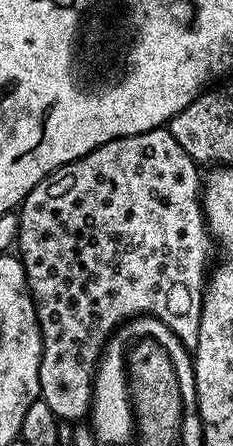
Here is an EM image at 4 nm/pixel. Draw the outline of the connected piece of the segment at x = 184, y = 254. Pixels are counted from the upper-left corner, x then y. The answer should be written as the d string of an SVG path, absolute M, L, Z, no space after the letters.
M154 127L151 131L145 133L137 133L129 137L121 137L120 139L110 139L105 145L101 145L97 149L93 149L85 157L81 157L72 163L66 163L64 167L59 167L52 173L46 175L43 180L32 189L27 198L23 200L18 208L19 216L19 238L17 240L17 251L23 261L25 269L25 277L27 278L27 287L31 291L31 296L35 302L35 312L39 318L39 328L41 329L41 337L43 338L43 348L41 349L41 369L39 370L39 399L49 405L49 409L59 421L65 419L83 419L88 418L91 409L91 398L93 397L93 385L95 384L95 368L99 365L99 356L103 354L103 348L106 347L108 339L115 334L116 330L123 326L128 319L134 319L140 315L151 315L154 319L159 319L165 325L169 325L169 329L173 329L173 333L177 333L177 337L188 349L193 349L197 345L197 333L201 333L201 309L203 308L203 293L207 290L207 281L209 278L209 268L212 266L211 247L213 251L213 240L211 238L211 230L207 228L207 218L203 215L203 201L201 198L201 171L195 160L189 157L189 153L185 153L185 149L181 149L181 145L177 145L177 141L171 136L170 130L163 127Z

